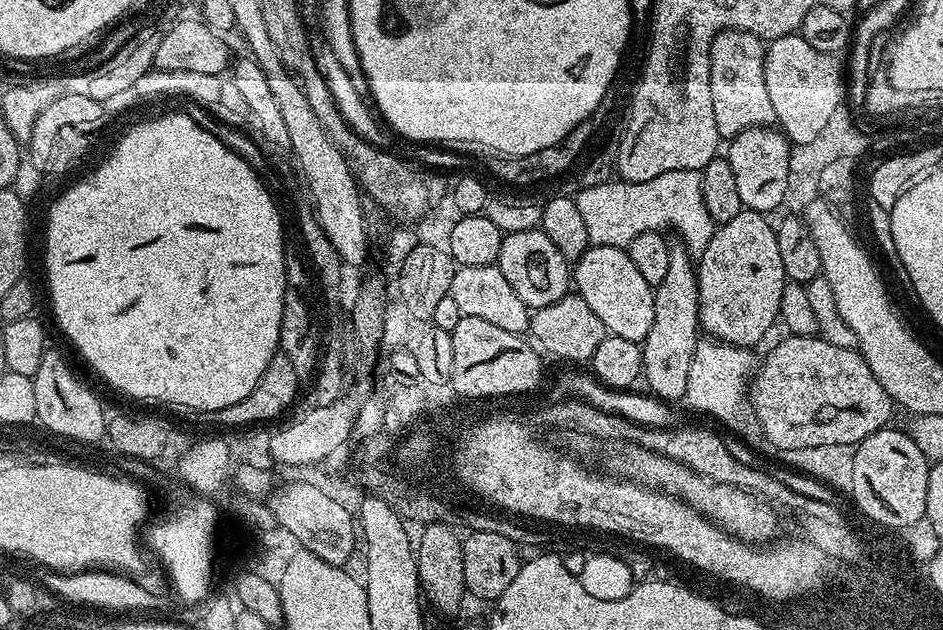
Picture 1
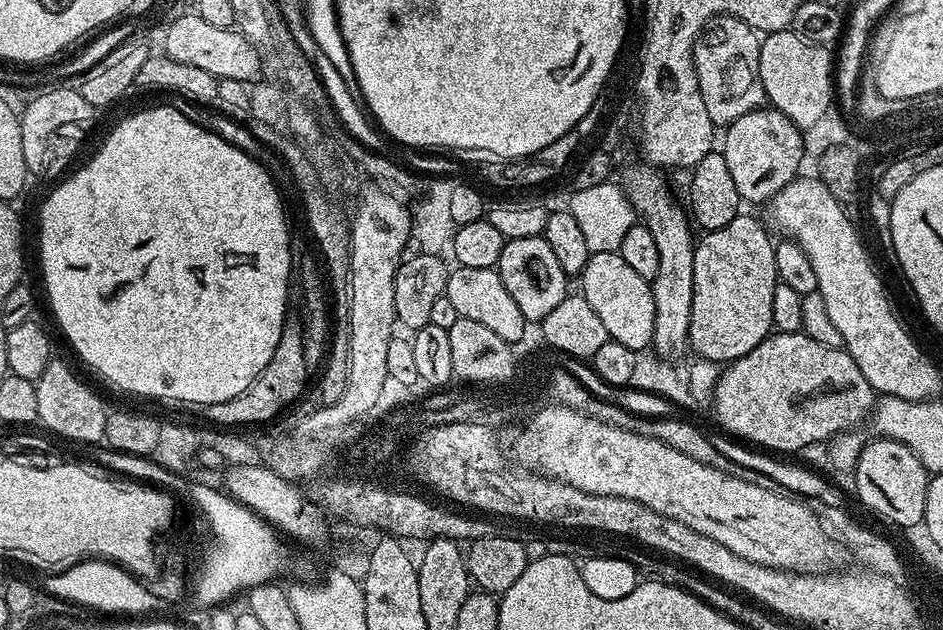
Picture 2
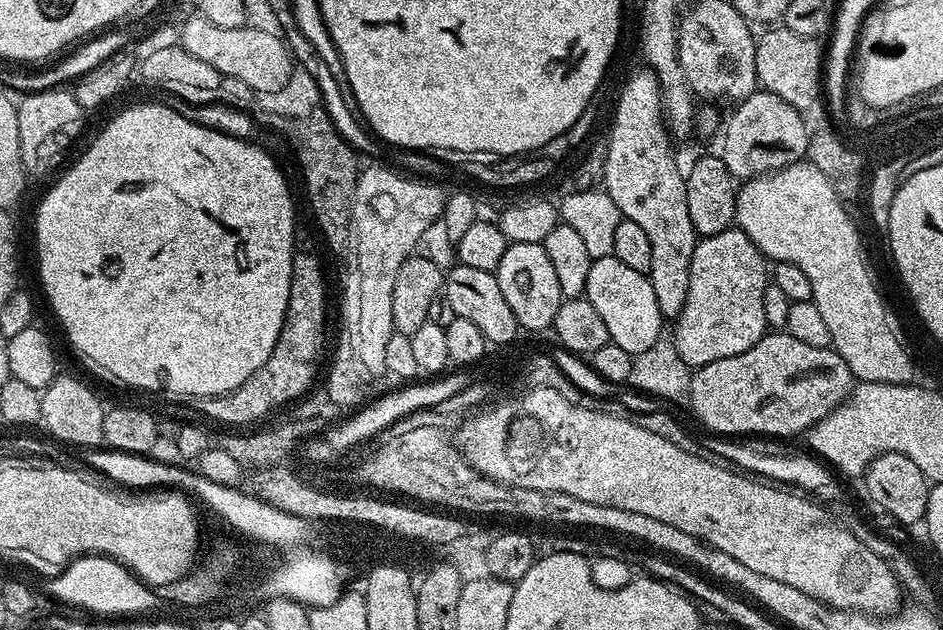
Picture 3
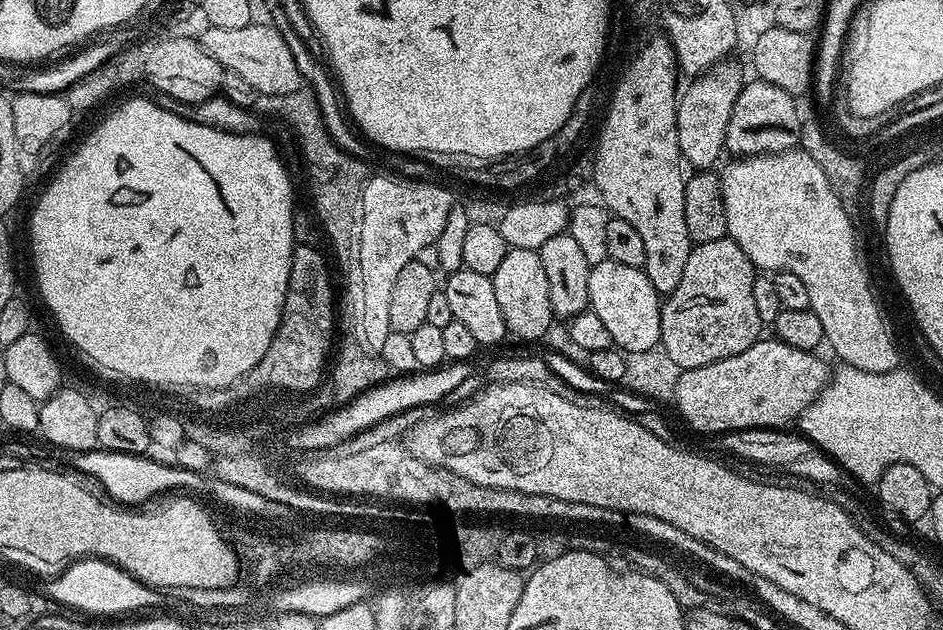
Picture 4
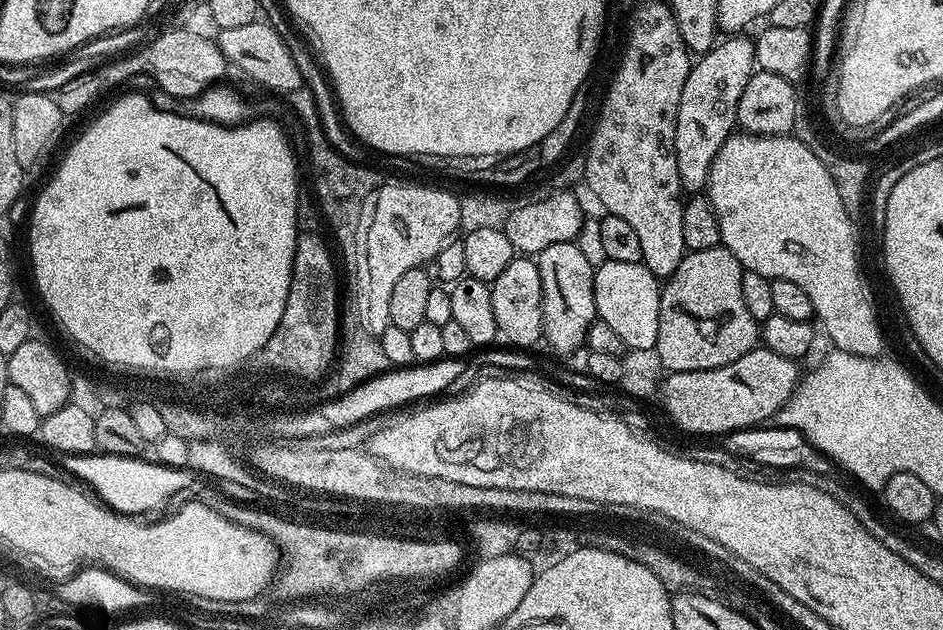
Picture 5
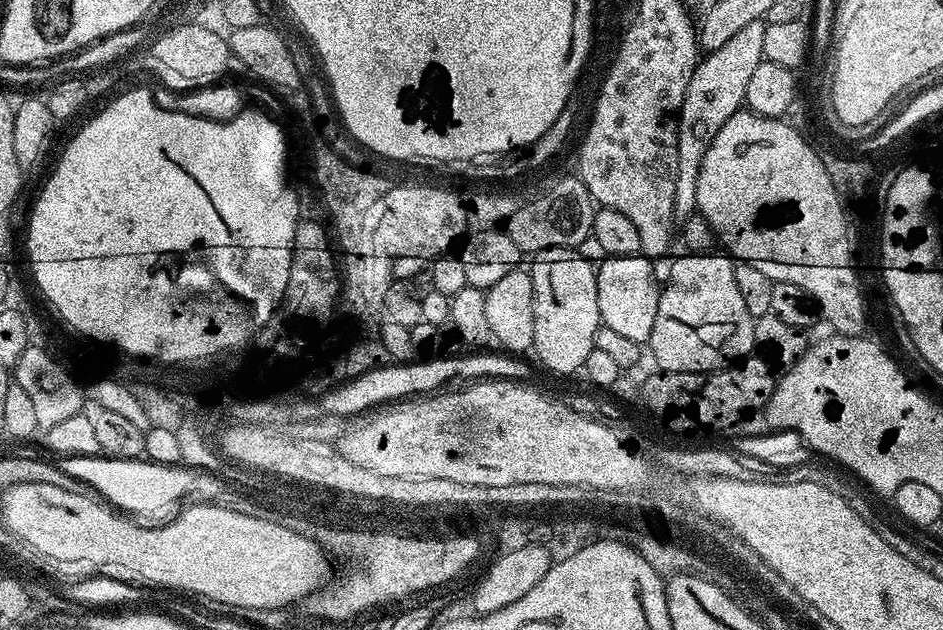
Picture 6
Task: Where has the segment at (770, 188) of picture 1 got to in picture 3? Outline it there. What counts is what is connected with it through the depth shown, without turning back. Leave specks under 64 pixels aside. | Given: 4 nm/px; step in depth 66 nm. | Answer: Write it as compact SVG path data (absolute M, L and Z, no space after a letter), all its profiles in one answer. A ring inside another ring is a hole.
M757 90L739 101L722 124L724 145L718 148L730 174L740 182L764 176L791 164L799 164L808 155L809 125L801 109L790 106L778 94Z

